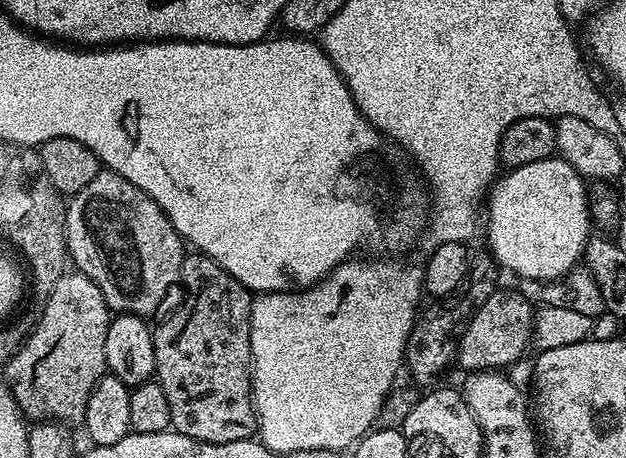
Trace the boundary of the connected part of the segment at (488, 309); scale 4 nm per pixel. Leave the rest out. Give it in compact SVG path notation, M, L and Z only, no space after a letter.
M495 290L476 310L470 323L466 325L461 340L458 341L457 367L466 368L467 373L479 370L506 370L529 349L534 335L535 305L530 305L526 296L518 292L502 292Z

